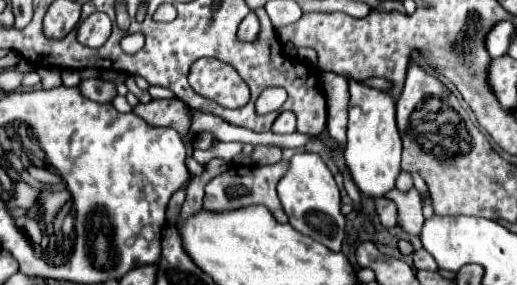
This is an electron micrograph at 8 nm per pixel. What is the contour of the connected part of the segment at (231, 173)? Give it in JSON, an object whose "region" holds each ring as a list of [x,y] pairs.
{"region":[[[279,161],[275,165],[263,165],[263,167],[245,167],[245,165],[231,165],[229,171],[213,177],[207,187],[205,187],[205,201],[203,209],[205,211],[229,211],[229,209],[241,209],[249,205],[265,205],[273,217],[281,223],[287,223],[289,217],[281,209],[281,201],[277,197],[277,181],[289,171],[287,161]]]}

